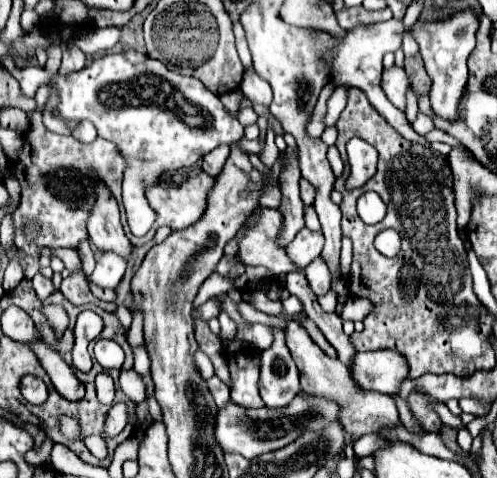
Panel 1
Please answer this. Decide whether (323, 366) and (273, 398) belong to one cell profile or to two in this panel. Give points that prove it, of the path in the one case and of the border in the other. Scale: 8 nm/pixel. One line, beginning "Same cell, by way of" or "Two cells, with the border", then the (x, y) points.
Two cells, with the border (285, 332), (286, 344), (299, 370), (301, 393)

